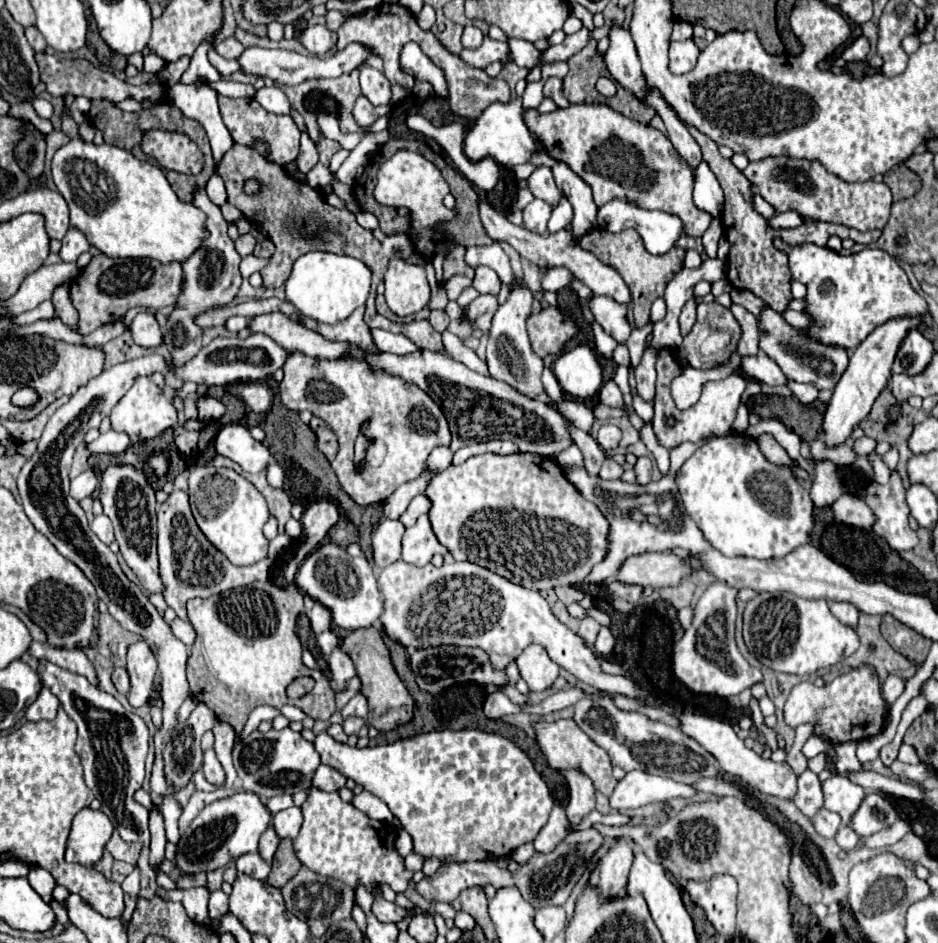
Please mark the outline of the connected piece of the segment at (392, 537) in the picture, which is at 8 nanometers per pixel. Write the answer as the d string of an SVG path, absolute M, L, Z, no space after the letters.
M382 520L372 534L372 550L374 550L374 568L382 570L388 564L400 560L400 540L404 534L404 526L400 520Z

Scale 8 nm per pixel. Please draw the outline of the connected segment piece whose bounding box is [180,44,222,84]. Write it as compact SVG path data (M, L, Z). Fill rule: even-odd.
M202 44L196 52L194 52L194 56L192 56L192 62L190 62L190 66L188 66L188 70L182 74L182 82L194 82L198 76L204 76L204 78L208 78L210 82L218 82L222 76L220 76L220 72L208 62L208 58L206 58L206 54L208 54L208 50L210 50L212 46L210 44Z

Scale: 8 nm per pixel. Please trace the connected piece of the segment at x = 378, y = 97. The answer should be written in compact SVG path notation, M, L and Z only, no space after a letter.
M360 66L360 86L362 86L362 94L374 104L390 104L392 100L392 90L390 90L390 82L388 78L378 72L378 70L366 70L368 66Z

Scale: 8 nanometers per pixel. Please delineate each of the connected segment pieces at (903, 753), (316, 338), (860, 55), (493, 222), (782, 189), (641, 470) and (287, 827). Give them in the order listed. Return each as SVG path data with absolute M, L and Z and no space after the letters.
M902 744L900 754L898 754L898 760L906 762L906 764L920 764L920 756L918 756L918 752L916 752L912 746L908 746L908 744Z
M280 312L256 316L248 328L254 334L262 332L262 334L270 336L284 350L290 350L290 352L300 350L306 356L318 356L318 358L330 358L330 360L340 358L348 352L352 352L354 356L364 356L358 348L350 348L348 344L342 344L342 342L324 340L320 334L306 330L302 324L290 320L288 316L284 316Z
M860 36L858 40L852 42L852 46L848 46L844 52L842 52L842 58L846 62L858 62L858 60L864 60L870 52L870 42L866 36Z
M478 198L478 212L480 212L480 220L488 232L488 236L496 242L508 242L510 246L514 246L518 250L518 254L534 264L544 264L544 266L566 266L568 270L574 272L574 276L586 284L596 296L610 296L618 302L630 302L630 292L628 292L628 286L624 284L622 276L610 268L610 266L604 266L592 252L586 252L582 250L580 246L572 246L572 232L568 228L560 230L560 232L554 232L554 234L546 234L546 236L540 236L540 234L532 234L528 232L526 228L522 226L514 226L506 220L504 214L500 214L498 210L494 210L486 200Z
M784 156L764 158L760 162L750 162L744 174L752 182L752 186L758 188L758 194L776 208L776 212L794 210L810 220L834 222L862 232L872 228L884 228L890 218L892 194L886 184L878 184L874 180L862 184L844 182L836 174L830 174L816 160L794 160Z
M640 456L634 470L636 470L636 476L638 476L636 482L638 484L648 484L650 482L650 472L652 472L652 460L648 456Z
M298 806L286 808L274 816L274 828L280 838L296 838L302 824L302 810Z

